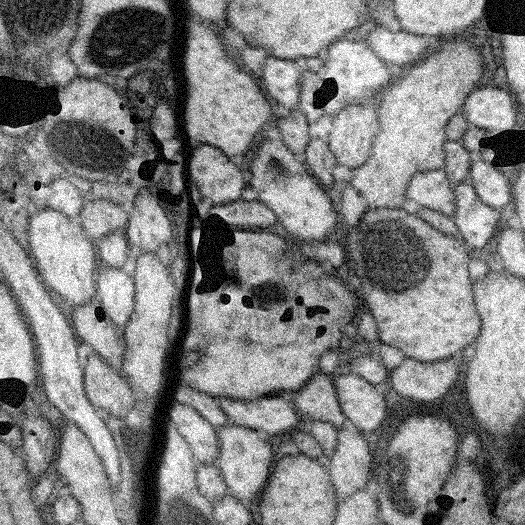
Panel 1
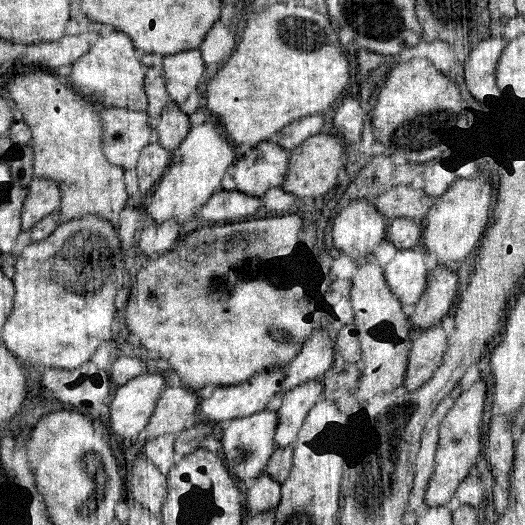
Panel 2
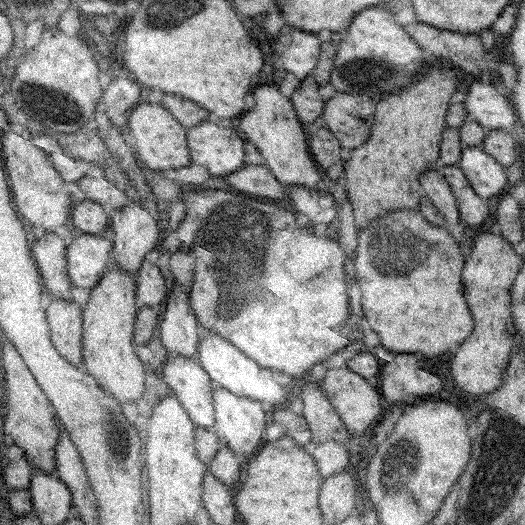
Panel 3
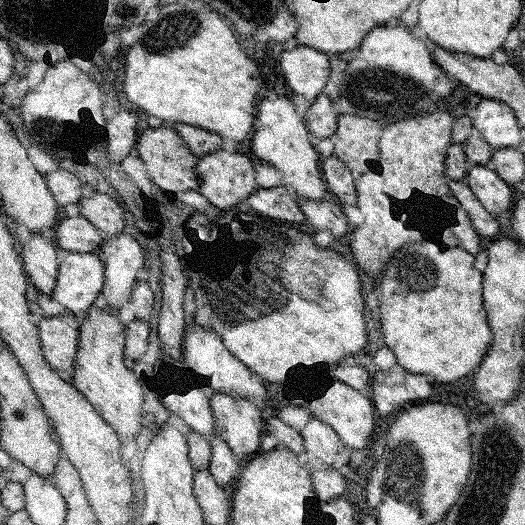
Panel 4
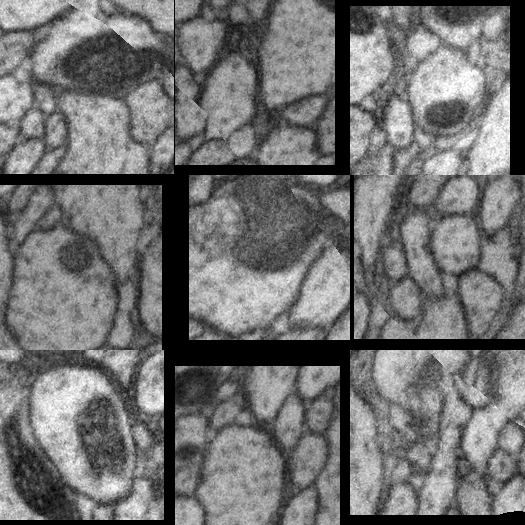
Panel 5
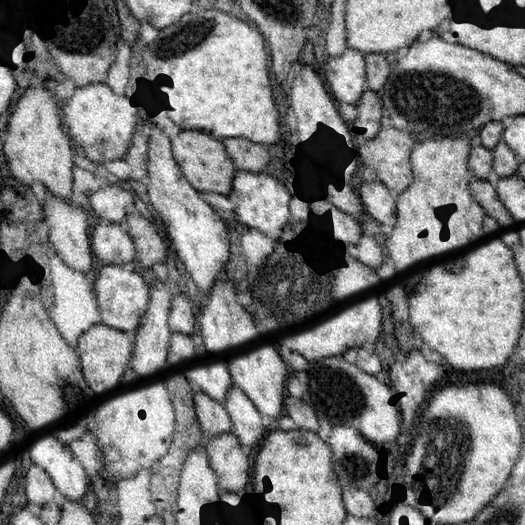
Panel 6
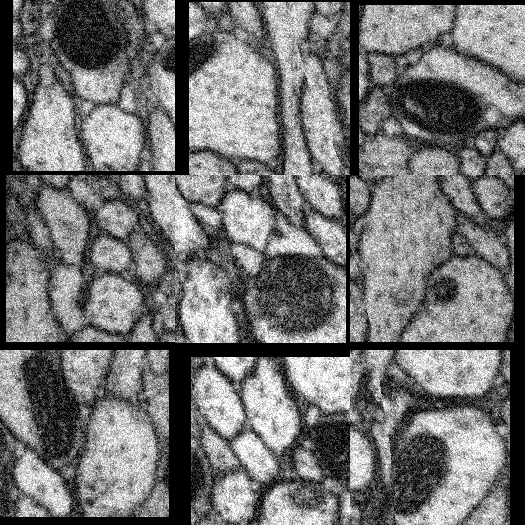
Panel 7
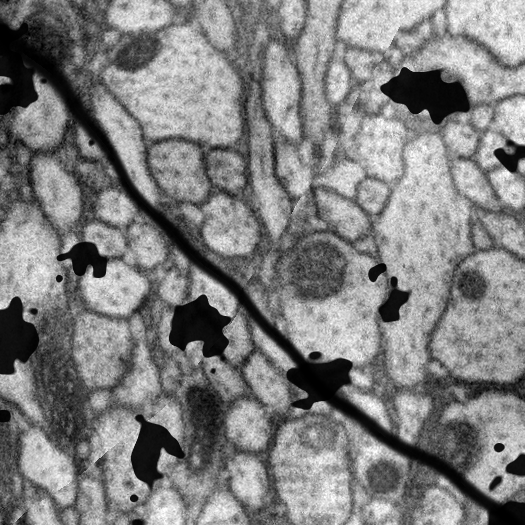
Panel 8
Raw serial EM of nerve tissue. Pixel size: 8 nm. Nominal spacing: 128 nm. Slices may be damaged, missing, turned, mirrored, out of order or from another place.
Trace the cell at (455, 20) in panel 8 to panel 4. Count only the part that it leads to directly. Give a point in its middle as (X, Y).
(467, 7)

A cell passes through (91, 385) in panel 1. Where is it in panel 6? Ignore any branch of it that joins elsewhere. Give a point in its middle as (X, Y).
(104, 353)

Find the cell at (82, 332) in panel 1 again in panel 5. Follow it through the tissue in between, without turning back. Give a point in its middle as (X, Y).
(500, 196)

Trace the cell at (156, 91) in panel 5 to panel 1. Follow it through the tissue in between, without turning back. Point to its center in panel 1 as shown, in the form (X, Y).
(353, 131)

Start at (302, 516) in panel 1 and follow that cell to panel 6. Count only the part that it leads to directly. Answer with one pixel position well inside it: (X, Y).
(295, 488)

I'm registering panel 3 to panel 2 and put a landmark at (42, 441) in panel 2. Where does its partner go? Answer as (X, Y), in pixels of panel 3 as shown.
(448, 436)

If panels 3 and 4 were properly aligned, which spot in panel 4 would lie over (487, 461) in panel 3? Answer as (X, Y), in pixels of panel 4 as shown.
(486, 467)

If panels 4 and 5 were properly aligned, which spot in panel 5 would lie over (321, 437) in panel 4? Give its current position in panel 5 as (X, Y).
(187, 418)

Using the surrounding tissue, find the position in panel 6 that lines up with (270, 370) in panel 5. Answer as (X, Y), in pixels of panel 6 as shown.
(261, 374)

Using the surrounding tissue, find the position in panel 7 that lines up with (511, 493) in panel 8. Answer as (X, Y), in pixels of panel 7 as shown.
(480, 506)

